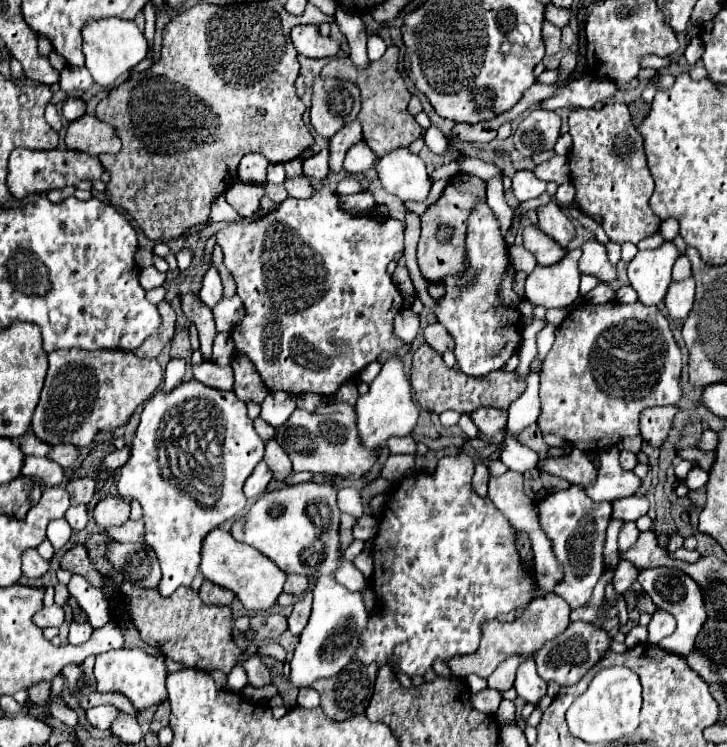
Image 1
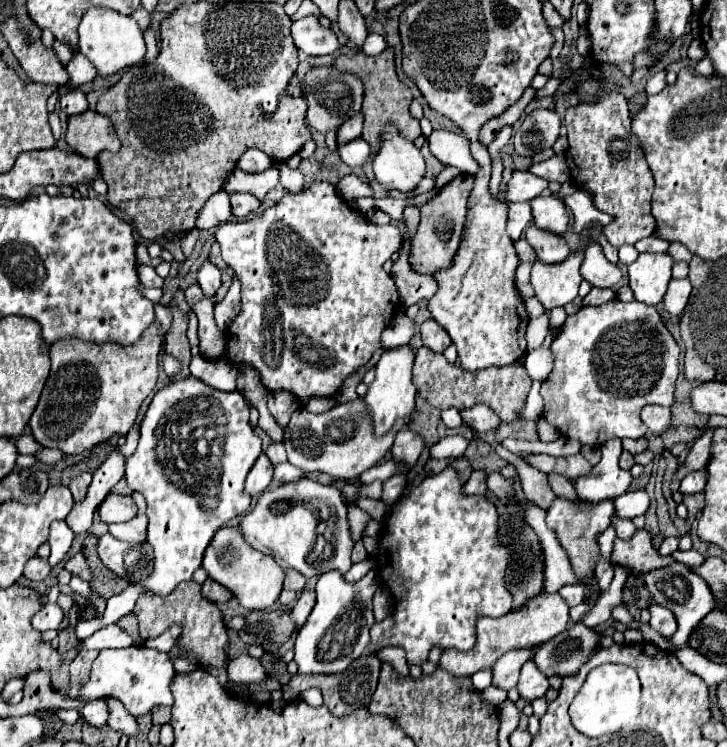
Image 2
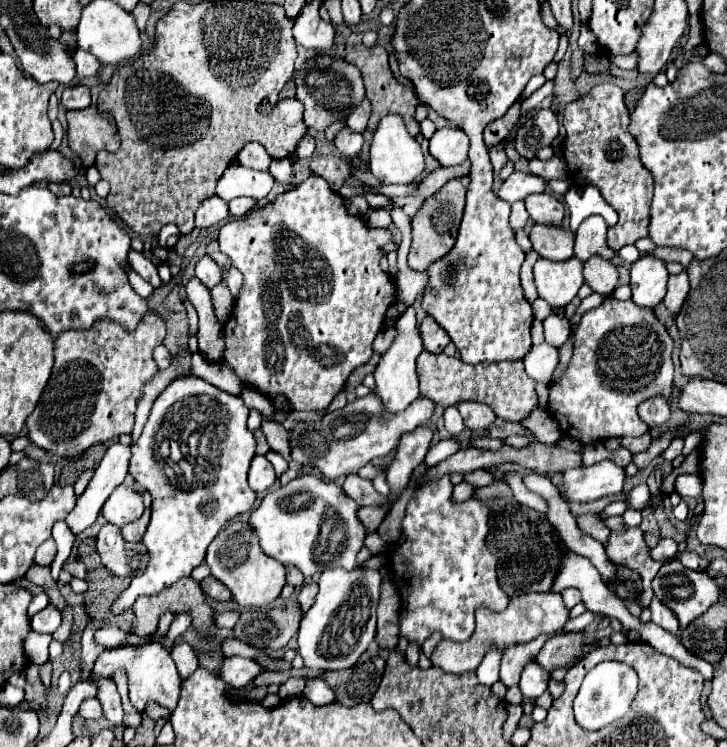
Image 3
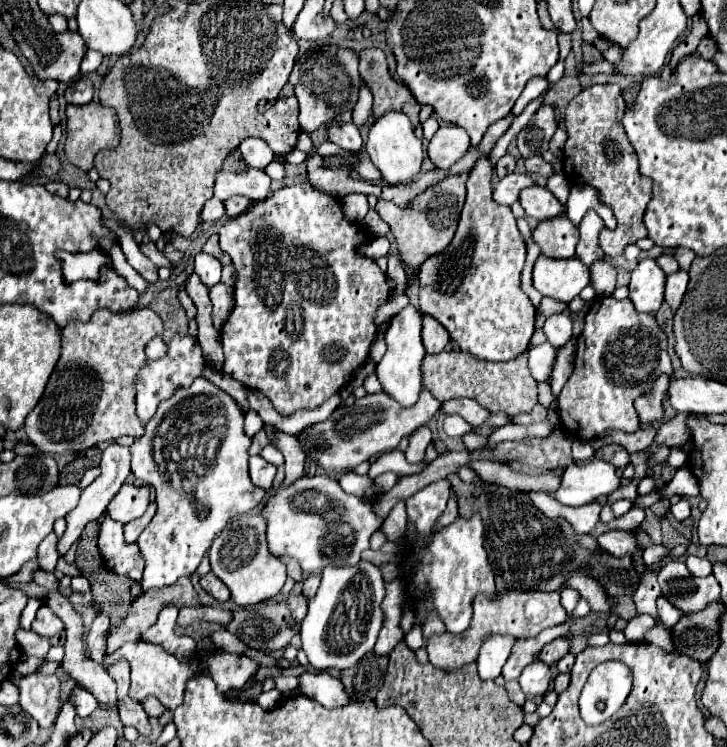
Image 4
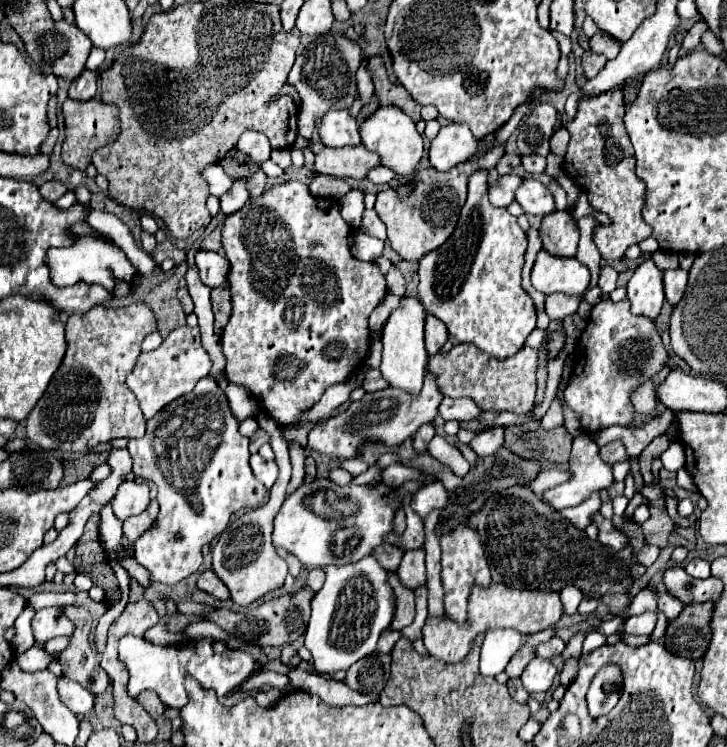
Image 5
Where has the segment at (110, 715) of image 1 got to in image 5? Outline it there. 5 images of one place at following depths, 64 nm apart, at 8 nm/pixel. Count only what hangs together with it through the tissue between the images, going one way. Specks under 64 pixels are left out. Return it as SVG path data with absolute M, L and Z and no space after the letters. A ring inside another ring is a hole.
M64 676L60 678L58 692L60 692L60 700L78 716L90 712L92 706L94 706L92 692L88 692L82 684L76 684L74 680L68 680Z

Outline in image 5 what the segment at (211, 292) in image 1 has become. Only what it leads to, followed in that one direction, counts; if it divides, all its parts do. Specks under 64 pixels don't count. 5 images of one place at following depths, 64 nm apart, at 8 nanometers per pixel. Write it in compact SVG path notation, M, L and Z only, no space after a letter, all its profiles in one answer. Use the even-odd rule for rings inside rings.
M200 250L196 254L196 266L200 270L202 282L210 288L222 286L226 282L228 268L230 268L226 256L220 256L218 252L212 252L212 250Z

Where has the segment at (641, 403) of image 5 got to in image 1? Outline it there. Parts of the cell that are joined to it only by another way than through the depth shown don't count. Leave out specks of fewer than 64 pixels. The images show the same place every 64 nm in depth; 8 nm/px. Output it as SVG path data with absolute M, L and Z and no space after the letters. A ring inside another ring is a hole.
M656 406L646 408L640 414L640 432L642 438L648 440L652 446L662 446L668 438L668 432L672 428L674 414L678 412L676 406Z

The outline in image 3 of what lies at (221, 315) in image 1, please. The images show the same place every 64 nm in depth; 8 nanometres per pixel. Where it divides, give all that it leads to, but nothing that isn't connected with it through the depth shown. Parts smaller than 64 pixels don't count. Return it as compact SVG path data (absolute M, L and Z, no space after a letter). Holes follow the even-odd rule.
M230 266L228 270L224 270L224 272L222 272L222 280L226 282L226 286L230 288L232 296L236 298L236 296L238 296L238 290L240 290L240 286L242 286L242 276L240 276L240 270L236 270L234 266Z

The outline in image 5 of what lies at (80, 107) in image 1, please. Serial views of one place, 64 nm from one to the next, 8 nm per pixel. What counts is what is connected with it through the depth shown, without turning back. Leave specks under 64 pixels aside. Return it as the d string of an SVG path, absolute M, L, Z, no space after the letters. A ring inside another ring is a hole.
M84 70L80 78L76 78L70 86L68 96L74 100L90 100L96 94L96 78L98 74L92 70Z

